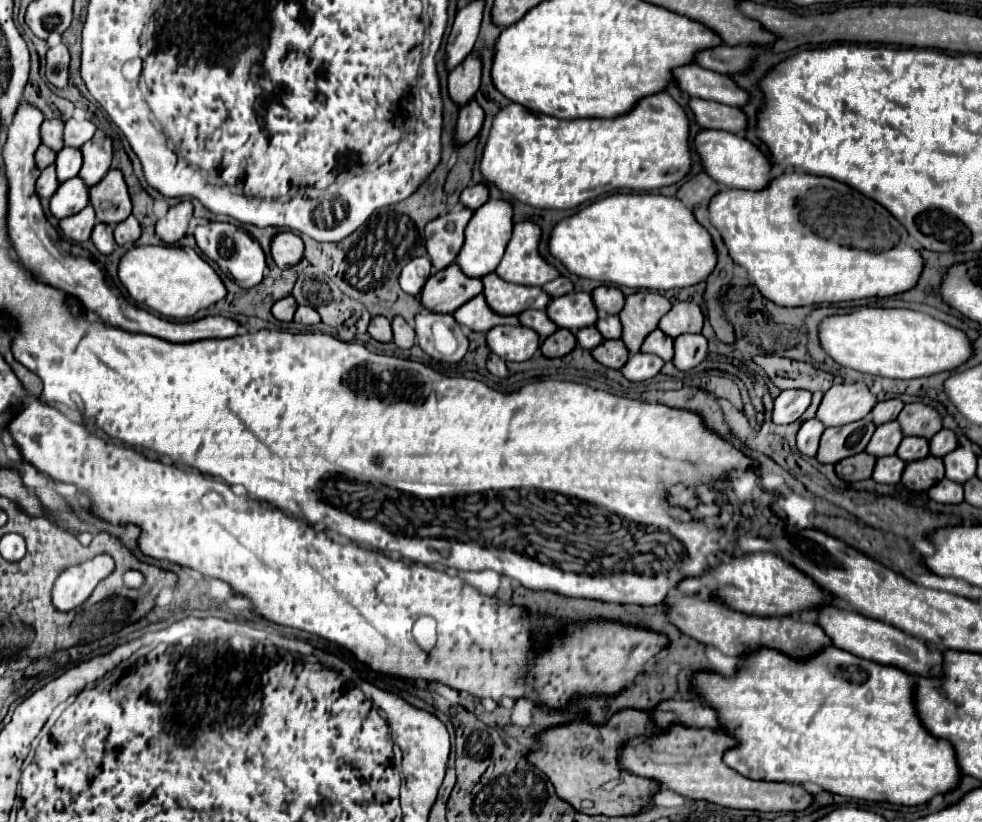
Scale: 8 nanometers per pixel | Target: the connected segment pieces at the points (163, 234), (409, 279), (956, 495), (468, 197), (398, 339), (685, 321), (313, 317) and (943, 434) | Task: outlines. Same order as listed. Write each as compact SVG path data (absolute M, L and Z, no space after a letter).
M184 199L184 201L176 203L174 207L170 207L162 219L158 219L156 235L168 245L176 243L178 239L182 239L186 235L190 217L192 217L192 203L188 199Z
M416 257L416 259L410 259L402 267L402 271L398 275L398 283L400 283L400 287L406 293L410 293L410 295L416 297L418 291L420 291L420 287L422 287L422 283L428 279L430 273L432 273L430 261L426 257Z
M942 479L940 483L936 483L930 491L928 491L928 497L936 503L942 503L942 505L958 505L964 501L962 497L962 485L960 483L954 483L950 479Z
M480 183L480 185L472 185L472 187L466 187L460 195L460 203L464 207L468 207L470 211L476 211L478 207L482 207L484 203L488 201L488 189Z
M400 315L392 319L392 333L394 333L394 343L400 349L410 349L414 345L414 329Z
M692 301L674 303L672 309L660 319L658 329L668 337L678 337L682 333L700 333L704 315L700 307Z
M298 307L294 321L304 323L304 325L316 325L316 323L320 323L320 315L316 313L314 307Z
M942 429L938 431L932 439L930 439L930 455L932 457L944 457L948 455L950 451L954 451L958 447L956 443L956 435L948 429Z

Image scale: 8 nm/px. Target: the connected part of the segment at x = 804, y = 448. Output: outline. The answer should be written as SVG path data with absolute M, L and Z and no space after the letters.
M808 419L802 423L798 435L796 435L796 447L802 455L814 457L818 449L818 439L826 427L818 419Z

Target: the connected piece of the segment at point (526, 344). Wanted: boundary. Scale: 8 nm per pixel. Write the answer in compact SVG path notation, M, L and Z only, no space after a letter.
M494 327L486 333L488 349L504 361L526 361L540 347L540 337L528 327Z

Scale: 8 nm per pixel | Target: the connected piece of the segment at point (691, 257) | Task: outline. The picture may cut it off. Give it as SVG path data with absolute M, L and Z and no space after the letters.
M612 193L592 205L580 209L578 213L558 221L552 227L548 239L548 251L558 259L570 273L586 279L596 279L606 285L624 285L632 289L680 289L704 281L714 265L716 253L708 231L698 225L688 207L682 207L678 199L654 195L654 193Z

